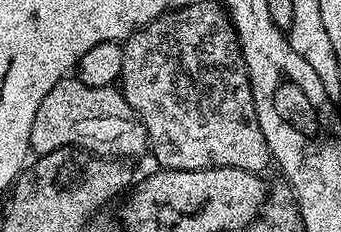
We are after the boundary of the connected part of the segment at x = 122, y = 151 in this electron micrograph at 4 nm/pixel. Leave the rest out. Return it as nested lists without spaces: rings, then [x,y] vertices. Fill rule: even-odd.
[[[65,79],[52,88],[50,95],[42,99],[30,131],[33,154],[49,153],[67,145],[86,149],[97,157],[117,159],[133,159],[149,152],[146,127],[126,103],[123,92],[116,87],[86,87],[78,79]]]

